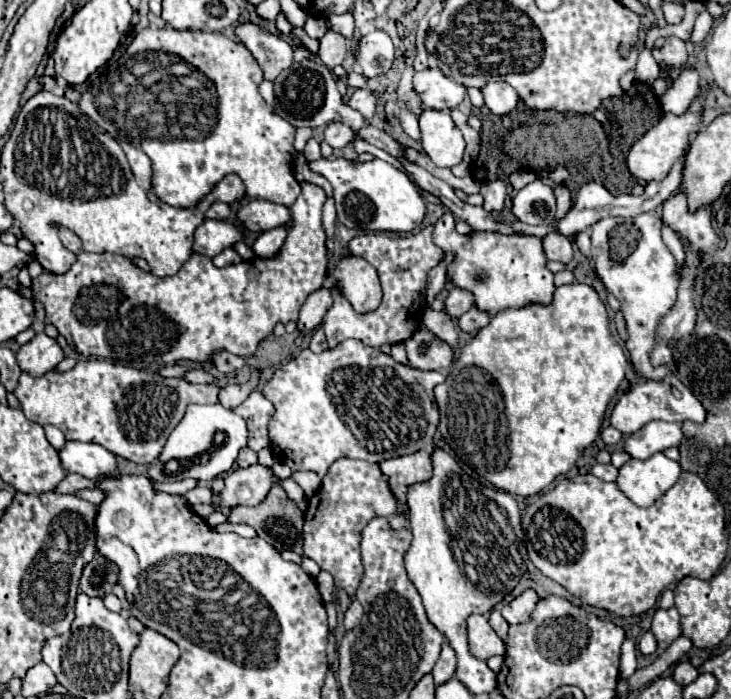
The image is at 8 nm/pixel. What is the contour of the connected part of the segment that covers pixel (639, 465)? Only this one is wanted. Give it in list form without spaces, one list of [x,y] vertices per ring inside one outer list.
[[[658,452],[648,460],[630,458],[620,468],[616,484],[626,498],[630,498],[636,506],[646,508],[676,484],[680,472],[682,468],[678,462]]]

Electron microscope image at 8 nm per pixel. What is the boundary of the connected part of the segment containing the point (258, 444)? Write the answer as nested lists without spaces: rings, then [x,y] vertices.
[[[254,390],[234,412],[240,414],[246,420],[246,424],[248,424],[248,432],[250,432],[248,446],[254,452],[260,452],[262,448],[266,448],[270,444],[266,426],[268,426],[270,416],[274,414],[272,402],[266,400],[260,390]]]

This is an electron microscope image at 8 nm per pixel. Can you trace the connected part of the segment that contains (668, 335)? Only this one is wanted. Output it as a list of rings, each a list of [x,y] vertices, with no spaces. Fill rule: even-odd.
[[[678,234],[678,238],[682,242],[686,258],[684,258],[684,264],[678,274],[680,276],[678,300],[676,300],[674,308],[670,310],[670,314],[666,314],[666,318],[662,318],[662,322],[658,326],[658,346],[654,348],[654,354],[652,354],[652,362],[656,366],[670,360],[672,350],[668,346],[664,346],[664,342],[690,336],[694,332],[694,324],[696,324],[694,278],[696,278],[696,266],[700,264],[700,256],[696,254],[692,244],[682,234]]]

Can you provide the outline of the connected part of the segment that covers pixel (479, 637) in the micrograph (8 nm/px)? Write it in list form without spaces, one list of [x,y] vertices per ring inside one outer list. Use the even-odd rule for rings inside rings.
[[[472,614],[468,618],[468,644],[470,644],[470,652],[480,660],[488,660],[490,656],[504,654],[504,642],[496,636],[486,616],[480,614]]]

